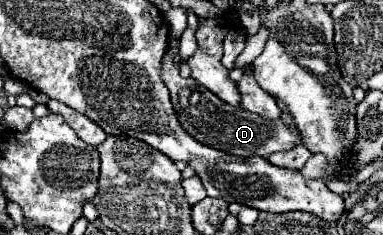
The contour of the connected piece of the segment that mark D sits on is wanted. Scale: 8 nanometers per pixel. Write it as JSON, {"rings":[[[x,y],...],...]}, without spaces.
{"rings":[[[171,38],[169,50],[163,56],[163,70],[161,70],[161,78],[167,84],[169,92],[171,92],[171,102],[173,108],[177,112],[177,118],[181,122],[181,126],[201,144],[207,144],[211,148],[229,152],[233,156],[261,156],[267,158],[273,152],[279,150],[291,150],[299,144],[303,144],[301,140],[301,132],[299,128],[295,128],[295,124],[285,126],[285,122],[279,120],[265,120],[253,112],[247,112],[243,108],[233,108],[229,104],[223,102],[221,106],[221,98],[217,98],[213,92],[209,92],[207,88],[201,88],[201,84],[197,84],[197,80],[193,78],[181,78],[179,76],[179,66],[173,64],[173,54],[179,48],[179,40]]]}

